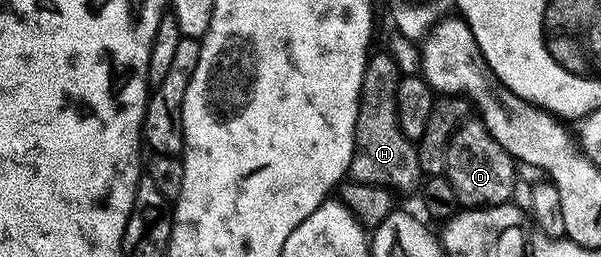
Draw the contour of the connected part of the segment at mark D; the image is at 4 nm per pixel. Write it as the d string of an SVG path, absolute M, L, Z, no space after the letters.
M469 118L454 130L449 139L443 175L450 182L458 205L466 209L484 208L491 204L507 204L514 199L513 167L513 157L499 146L499 142L495 142L495 138L491 138L480 119Z

